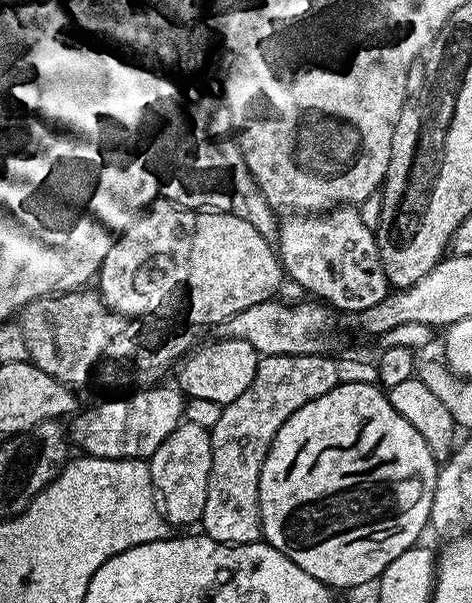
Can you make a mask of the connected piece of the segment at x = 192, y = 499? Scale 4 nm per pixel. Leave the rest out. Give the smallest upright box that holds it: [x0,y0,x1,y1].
[147,421,212,527]

